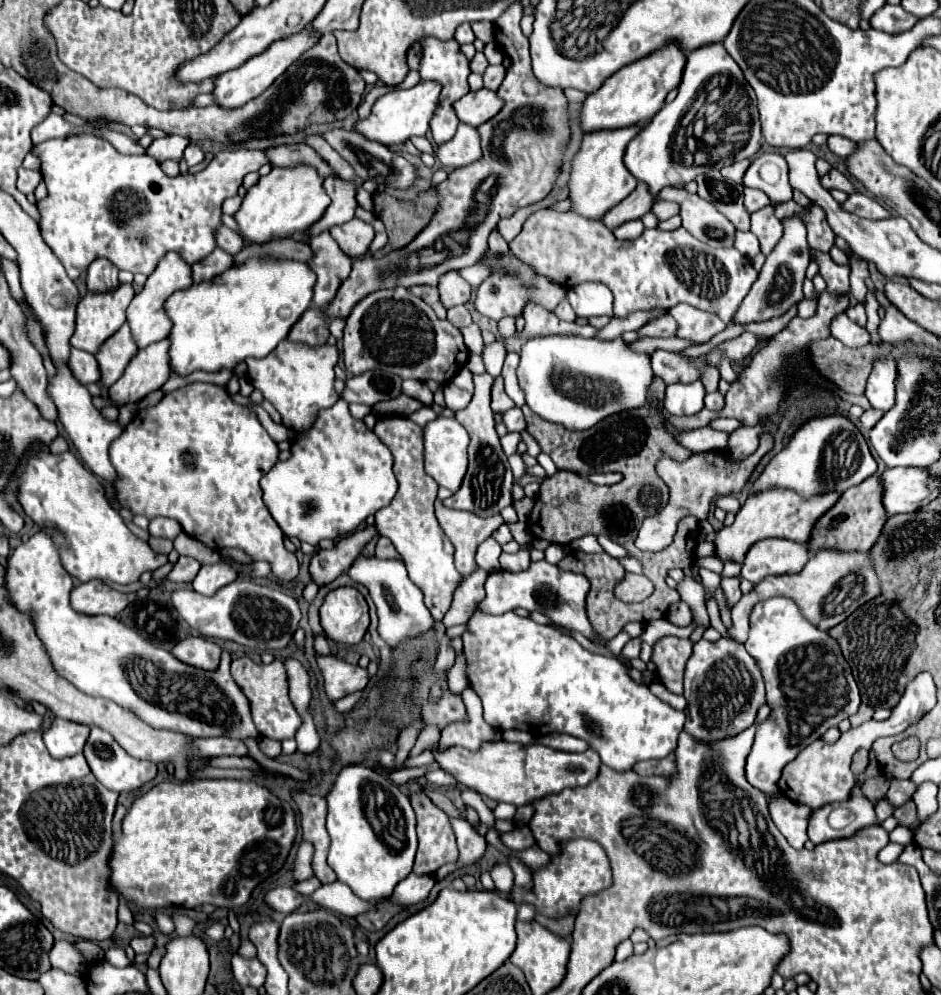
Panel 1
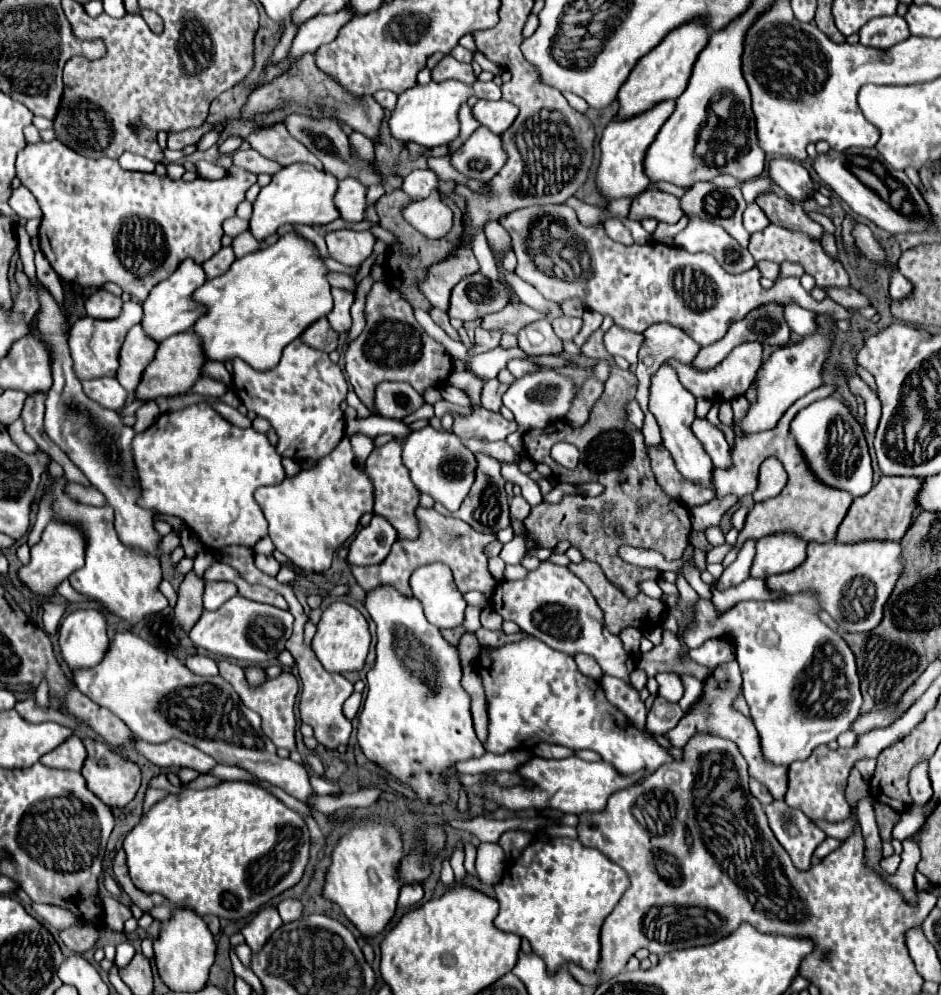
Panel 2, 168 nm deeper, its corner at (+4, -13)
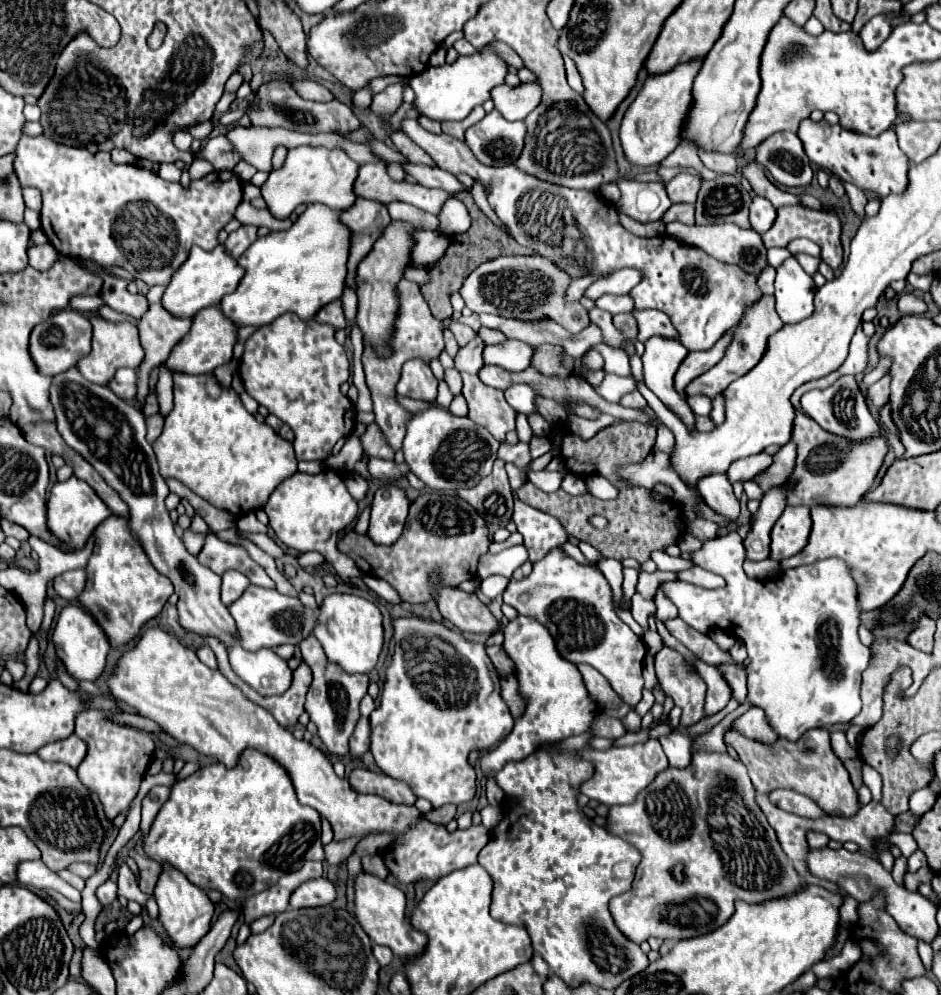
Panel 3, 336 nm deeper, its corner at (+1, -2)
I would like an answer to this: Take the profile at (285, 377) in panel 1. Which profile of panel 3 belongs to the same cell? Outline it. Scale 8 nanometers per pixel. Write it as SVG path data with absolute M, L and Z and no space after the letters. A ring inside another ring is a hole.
M286 313L272 321L272 325L260 327L244 347L244 355L240 361L240 377L244 381L246 393L254 397L268 413L276 415L294 431L294 451L298 461L324 461L330 457L332 447L338 439L348 437L354 429L356 409L352 401L340 393L340 385L350 377L350 363L344 353L344 347L334 339L334 327L326 323L318 323L316 319L300 319L296 313Z

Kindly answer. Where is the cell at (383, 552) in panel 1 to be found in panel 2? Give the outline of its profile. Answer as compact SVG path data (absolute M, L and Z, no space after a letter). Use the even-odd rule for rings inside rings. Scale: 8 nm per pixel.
M417 508L417 518L419 518L419 528L421 528L421 536L417 540L397 540L389 552L389 556L375 566L351 566L351 572L357 580L357 584L363 590L375 588L379 584L393 584L395 588L399 588L399 592L403 594L411 594L409 588L409 576L411 572L427 562L443 562L451 568L455 584L459 588L461 594L477 590L477 592L491 592L495 588L495 580L491 578L489 570L487 570L487 556L483 552L483 548L495 540L495 534L481 534L475 532L469 524L465 524L463 520L457 518L449 518L443 516L439 512L435 512L433 508Z

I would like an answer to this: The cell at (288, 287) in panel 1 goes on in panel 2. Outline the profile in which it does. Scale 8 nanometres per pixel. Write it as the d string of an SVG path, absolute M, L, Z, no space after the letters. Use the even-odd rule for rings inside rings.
M293 234L235 260L223 276L207 280L193 294L193 302L207 310L191 328L201 338L203 356L217 362L241 358L259 372L271 370L291 340L331 312L333 296L325 274L327 268L317 248Z

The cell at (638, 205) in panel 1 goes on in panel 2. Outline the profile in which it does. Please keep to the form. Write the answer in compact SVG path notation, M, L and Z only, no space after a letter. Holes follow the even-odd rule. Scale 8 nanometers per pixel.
M655 188L641 192L641 196L637 196L629 208L629 220L637 222L643 218L655 218L657 222L675 224L681 216L683 210L679 208L679 200Z

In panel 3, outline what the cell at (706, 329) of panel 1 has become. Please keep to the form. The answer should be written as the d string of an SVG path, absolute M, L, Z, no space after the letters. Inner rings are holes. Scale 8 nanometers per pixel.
M634 309L632 315L638 321L638 341L646 341L652 335L678 337L672 321L658 309Z

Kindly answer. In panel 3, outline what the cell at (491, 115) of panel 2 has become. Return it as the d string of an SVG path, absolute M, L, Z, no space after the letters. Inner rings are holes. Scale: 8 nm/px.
M504 83L492 89L492 101L508 121L520 121L540 105L542 89L536 83L520 83L518 87Z

